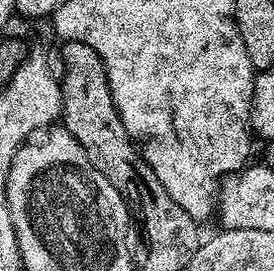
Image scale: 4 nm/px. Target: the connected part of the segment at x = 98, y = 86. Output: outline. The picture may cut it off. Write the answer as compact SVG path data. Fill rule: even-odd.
M63 41L61 48L65 63L65 73L61 80L62 128L78 139L96 169L101 170L109 180L115 183L125 183L123 177L133 173L133 159L137 156L137 163L141 163L144 159L136 142L125 131L119 113L115 110L115 104L109 91L105 63L101 63L101 55L97 55L97 51L89 47L89 43ZM115 175L121 179L115 180Z

